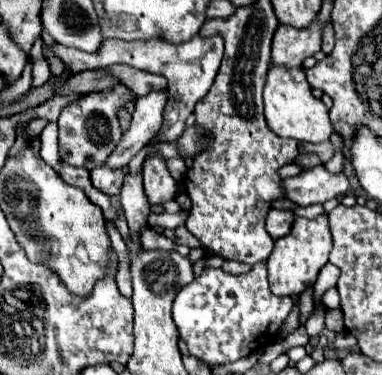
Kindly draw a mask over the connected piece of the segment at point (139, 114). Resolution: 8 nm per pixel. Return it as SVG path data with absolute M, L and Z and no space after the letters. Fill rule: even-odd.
M158 90L146 96L136 98L136 110L132 114L130 130L124 132L120 146L112 152L106 166L110 168L126 168L128 162L138 154L162 128L164 108L168 102L168 92Z

